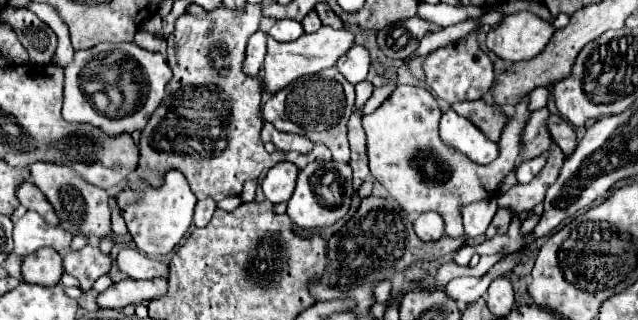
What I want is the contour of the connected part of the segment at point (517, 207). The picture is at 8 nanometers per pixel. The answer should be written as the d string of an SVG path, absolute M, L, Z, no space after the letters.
M553 146L547 154L547 164L543 166L543 170L527 184L517 184L513 188L509 188L505 194L497 196L497 204L511 208L515 214L519 212L529 212L533 210L539 202L543 202L547 188L559 178L561 166L565 162L565 156L561 152L559 146Z

